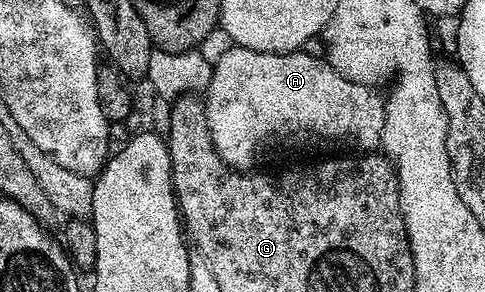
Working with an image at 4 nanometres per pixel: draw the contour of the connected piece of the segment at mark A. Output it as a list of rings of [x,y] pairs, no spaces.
[[[233,46],[221,54],[221,58],[214,61],[213,75],[209,86],[205,90],[205,103],[207,106],[207,121],[209,122],[209,134],[215,147],[215,153],[221,157],[230,168],[240,170],[251,170],[256,167],[255,164],[262,158],[266,152],[271,152],[274,148],[283,148],[288,144],[289,147],[295,148],[298,144],[303,144],[306,140],[320,140],[323,144],[336,144],[339,150],[350,150],[355,154],[371,154],[376,151],[383,143],[383,127],[385,126],[385,114],[387,106],[382,95],[375,93],[376,89],[369,84],[358,84],[349,78],[345,78],[335,68],[327,63],[326,59],[318,60],[311,58],[309,55],[298,52],[262,52],[261,50],[249,50]]]

